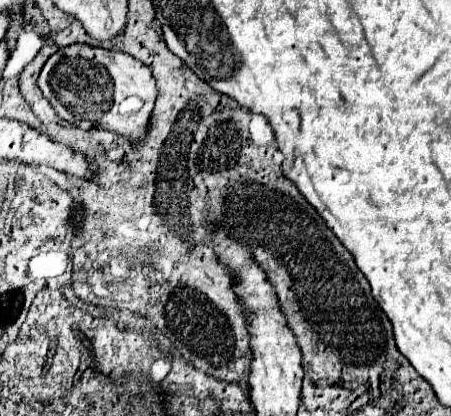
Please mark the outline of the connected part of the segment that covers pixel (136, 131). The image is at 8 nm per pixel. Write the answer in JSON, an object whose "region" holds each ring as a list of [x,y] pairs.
{"region":[[[73,44],[55,52],[39,74],[39,88],[55,112],[81,130],[109,130],[139,146],[149,132],[157,86],[151,70],[133,56],[117,50]]]}

